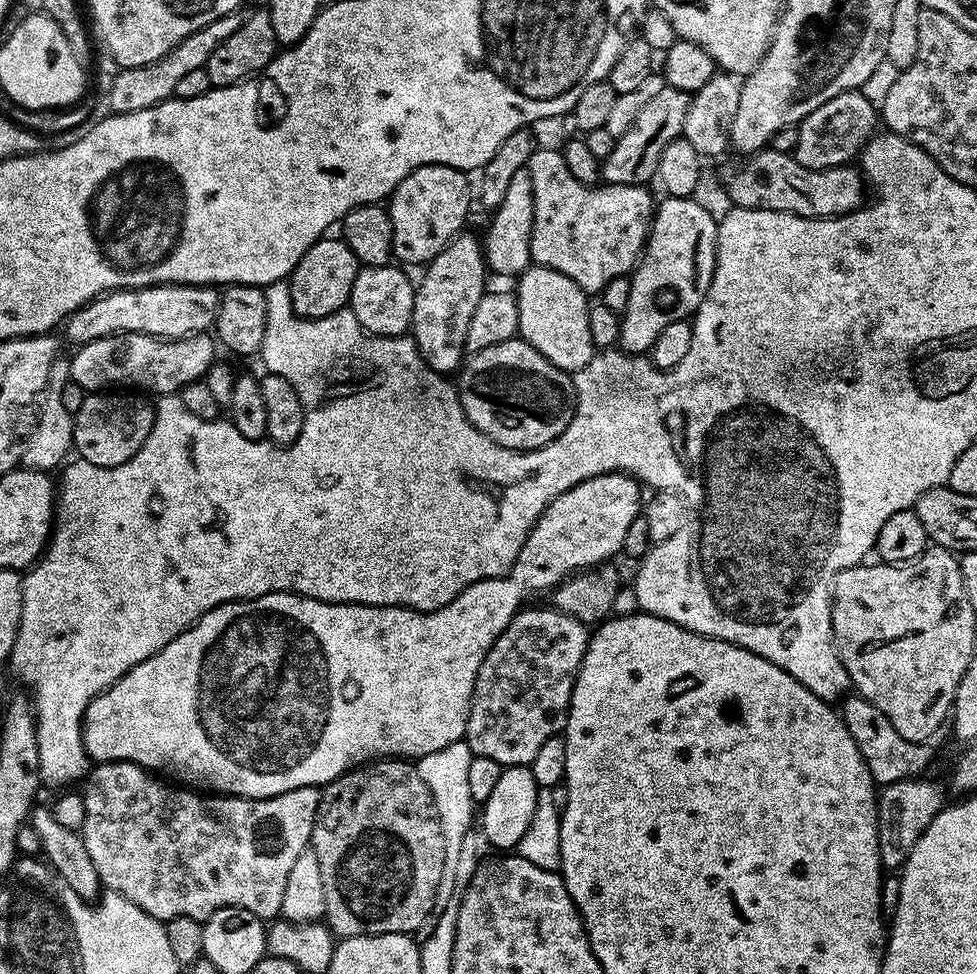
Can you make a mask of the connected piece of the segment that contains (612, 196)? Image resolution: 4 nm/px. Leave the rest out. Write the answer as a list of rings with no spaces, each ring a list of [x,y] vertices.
[[[537,147],[528,159],[528,173],[534,186],[534,222],[530,238],[531,263],[541,268],[566,274],[586,294],[599,294],[611,280],[628,276],[644,251],[649,228],[652,225],[654,199],[647,187],[638,184],[606,184],[589,186],[578,182],[566,170],[564,153],[559,147]]]

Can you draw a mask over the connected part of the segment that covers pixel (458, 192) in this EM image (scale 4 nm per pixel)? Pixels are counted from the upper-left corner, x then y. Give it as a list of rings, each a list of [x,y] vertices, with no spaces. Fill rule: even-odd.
[[[424,164],[392,192],[386,207],[392,220],[392,254],[401,265],[427,265],[463,229],[460,227],[468,216],[468,203],[474,200],[464,176],[461,169],[445,164]]]

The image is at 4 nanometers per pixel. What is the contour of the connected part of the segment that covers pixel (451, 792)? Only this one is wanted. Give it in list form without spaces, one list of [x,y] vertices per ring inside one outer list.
[[[464,740],[454,742],[434,754],[426,754],[415,761],[418,774],[422,774],[422,782],[430,790],[434,798],[436,813],[442,826],[442,838],[446,842],[446,866],[442,874],[442,882],[438,886],[438,894],[434,894],[434,906],[432,915],[418,926],[414,936],[417,941],[422,942],[434,930],[436,917],[446,910],[446,902],[450,902],[452,891],[454,890],[454,870],[458,862],[458,850],[462,848],[462,838],[468,836],[472,831],[472,811],[474,805],[470,798],[470,762],[472,761],[472,751],[468,748]]]

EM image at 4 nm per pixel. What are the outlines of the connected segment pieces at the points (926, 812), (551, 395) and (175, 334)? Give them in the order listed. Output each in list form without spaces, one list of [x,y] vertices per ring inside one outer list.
[[[909,778],[893,784],[885,784],[879,789],[876,798],[876,817],[878,818],[878,854],[881,865],[888,870],[903,869],[910,850],[914,850],[918,838],[930,826],[930,822],[946,807],[944,788],[936,780],[928,778]]]
[[[519,338],[471,353],[459,369],[459,376],[460,404],[468,420],[503,448],[514,448],[518,452],[545,448],[570,426],[576,413],[573,377]]]
[[[158,284],[154,288],[121,288],[98,296],[72,313],[66,321],[68,336],[79,346],[113,336],[119,332],[137,332],[159,336],[161,340],[177,340],[183,336],[207,333],[215,325],[220,305],[220,292],[202,284]]]

